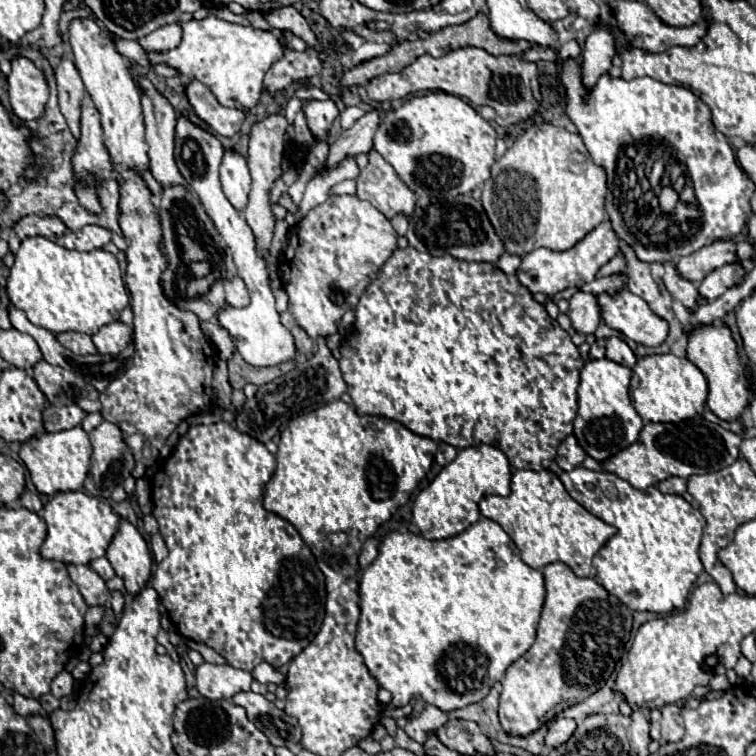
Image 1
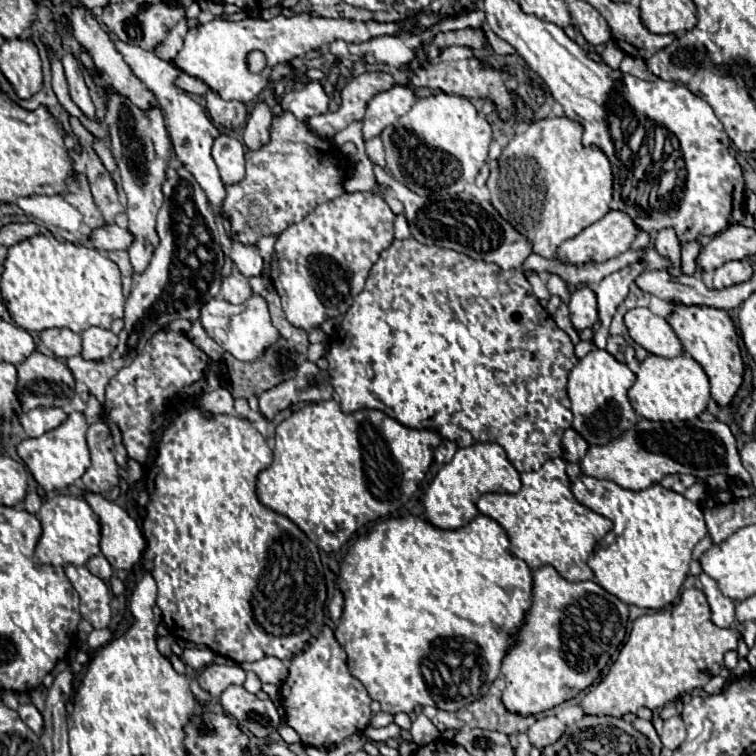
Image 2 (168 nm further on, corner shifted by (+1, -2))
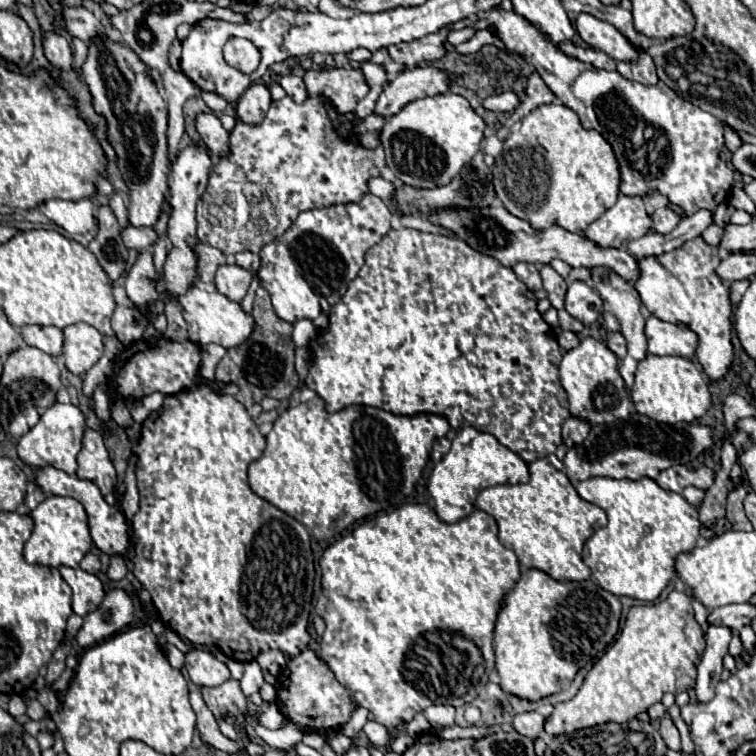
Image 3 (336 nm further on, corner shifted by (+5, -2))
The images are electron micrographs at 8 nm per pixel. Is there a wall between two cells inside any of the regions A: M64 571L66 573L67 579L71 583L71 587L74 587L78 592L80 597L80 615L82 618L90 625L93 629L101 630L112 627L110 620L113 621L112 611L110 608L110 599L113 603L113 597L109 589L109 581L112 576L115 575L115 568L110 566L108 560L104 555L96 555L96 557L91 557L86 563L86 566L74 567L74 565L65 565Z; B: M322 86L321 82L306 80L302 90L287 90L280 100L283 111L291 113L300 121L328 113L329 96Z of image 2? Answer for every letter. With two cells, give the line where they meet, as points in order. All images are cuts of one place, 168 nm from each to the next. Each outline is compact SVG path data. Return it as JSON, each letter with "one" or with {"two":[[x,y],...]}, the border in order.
{"A":{"two":[[86,566],[96,575],[107,584]]},"B":"one"}

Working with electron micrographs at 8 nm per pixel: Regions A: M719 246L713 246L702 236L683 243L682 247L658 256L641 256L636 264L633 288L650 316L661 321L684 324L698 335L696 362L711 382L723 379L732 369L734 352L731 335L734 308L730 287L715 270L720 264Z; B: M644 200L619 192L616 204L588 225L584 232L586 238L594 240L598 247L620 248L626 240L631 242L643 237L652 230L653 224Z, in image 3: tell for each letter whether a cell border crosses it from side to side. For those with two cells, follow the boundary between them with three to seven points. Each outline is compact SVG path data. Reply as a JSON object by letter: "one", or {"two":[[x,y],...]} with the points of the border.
{"A":"one","B":"one"}

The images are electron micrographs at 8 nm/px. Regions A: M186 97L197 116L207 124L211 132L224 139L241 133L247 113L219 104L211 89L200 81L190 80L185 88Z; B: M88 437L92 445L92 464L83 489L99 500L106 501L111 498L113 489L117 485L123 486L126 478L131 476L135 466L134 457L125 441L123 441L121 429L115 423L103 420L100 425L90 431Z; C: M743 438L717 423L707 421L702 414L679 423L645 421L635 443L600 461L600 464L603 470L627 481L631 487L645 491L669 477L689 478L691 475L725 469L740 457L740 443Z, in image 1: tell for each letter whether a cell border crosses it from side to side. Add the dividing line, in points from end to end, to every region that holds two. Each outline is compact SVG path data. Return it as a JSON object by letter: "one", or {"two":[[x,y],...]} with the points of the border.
{"A":"one","B":"one","C":"one"}

